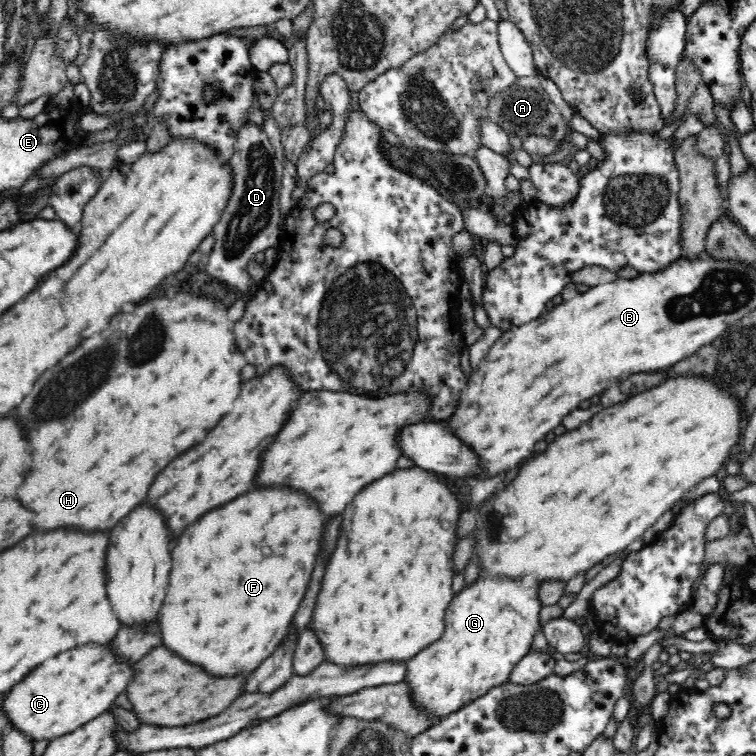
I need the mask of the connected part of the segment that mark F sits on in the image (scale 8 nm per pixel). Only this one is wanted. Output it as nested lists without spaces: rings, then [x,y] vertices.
[[[272,488],[238,496],[186,528],[172,552],[170,586],[162,604],[160,630],[164,646],[212,676],[251,676],[266,656],[274,654],[288,632],[310,582],[322,526],[320,510],[304,494],[290,488]]]

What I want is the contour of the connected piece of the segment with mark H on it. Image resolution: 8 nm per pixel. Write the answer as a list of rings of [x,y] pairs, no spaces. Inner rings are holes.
[[[180,292],[174,298],[158,298],[140,304],[134,312],[130,314],[116,314],[114,320],[110,320],[108,328],[102,330],[100,334],[82,340],[82,344],[70,352],[60,364],[56,364],[50,372],[44,372],[38,382],[34,384],[34,390],[22,400],[22,404],[16,408],[18,422],[22,424],[22,430],[26,432],[26,442],[32,448],[32,462],[30,462],[30,474],[26,474],[24,486],[18,488],[18,498],[26,508],[30,508],[34,516],[34,530],[54,530],[54,528],[78,528],[88,534],[94,534],[98,530],[112,530],[118,520],[122,520],[130,510],[134,510],[146,496],[150,484],[154,482],[156,474],[166,468],[176,456],[184,454],[194,442],[202,442],[206,434],[212,430],[210,426],[216,426],[220,418],[232,410],[236,396],[240,394],[242,380],[240,370],[246,366],[246,360],[242,358],[236,338],[232,336],[232,322],[226,316],[226,310],[220,302],[210,300],[210,298],[198,298],[188,292]]]

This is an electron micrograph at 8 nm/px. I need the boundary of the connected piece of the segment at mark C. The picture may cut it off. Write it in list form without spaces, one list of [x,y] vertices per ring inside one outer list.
[[[111,643],[74,648],[70,652],[62,652],[58,658],[46,660],[6,693],[4,713],[13,728],[32,737],[34,742],[54,741],[110,710],[117,696],[126,691],[133,678],[133,667],[113,652]]]

